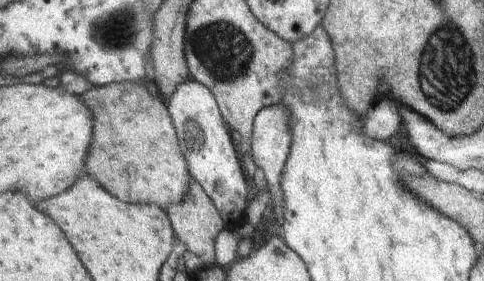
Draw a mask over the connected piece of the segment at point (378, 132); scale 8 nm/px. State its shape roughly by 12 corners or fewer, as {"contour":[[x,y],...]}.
{"contour":[[388,97],[364,116],[363,133],[383,141],[400,132],[399,104]]}

